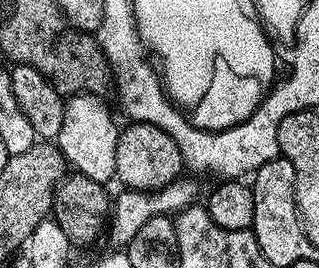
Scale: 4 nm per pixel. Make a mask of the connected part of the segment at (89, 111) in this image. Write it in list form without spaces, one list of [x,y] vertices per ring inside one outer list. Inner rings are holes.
[[[88,92],[70,95],[65,102],[65,120],[61,124],[57,145],[74,173],[84,174],[89,180],[107,184],[115,178],[120,127],[115,126],[111,110],[103,100],[100,95]]]

